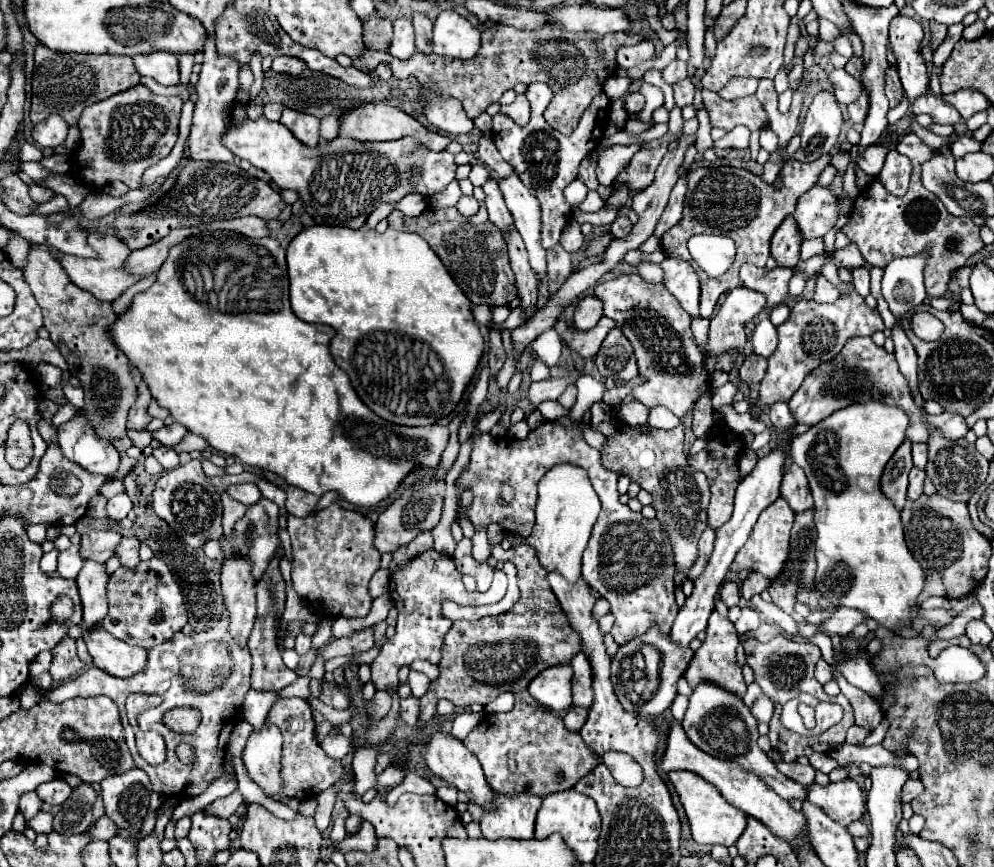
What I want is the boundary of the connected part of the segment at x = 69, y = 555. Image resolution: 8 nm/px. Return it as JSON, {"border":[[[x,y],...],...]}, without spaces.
{"border":[[[76,532],[72,537],[70,537],[72,542],[71,548],[69,550],[63,550],[59,552],[59,568],[57,572],[65,578],[77,578],[81,566],[83,566],[83,560],[79,558],[79,552],[77,548],[80,548],[81,534]]]}

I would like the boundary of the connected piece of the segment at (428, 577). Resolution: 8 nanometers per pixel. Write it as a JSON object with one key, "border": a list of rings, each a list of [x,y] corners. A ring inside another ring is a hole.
{"border":[[[429,550],[417,558],[413,558],[405,568],[395,572],[389,582],[389,594],[393,598],[395,608],[399,610],[397,630],[387,644],[383,644],[379,656],[371,664],[373,686],[377,690],[385,690],[389,694],[397,694],[399,686],[399,668],[409,666],[413,660],[427,660],[431,664],[441,662],[441,648],[447,630],[451,628],[451,620],[441,616],[441,602],[453,600],[455,604],[495,604],[505,596],[507,580],[505,572],[497,570],[493,578],[493,586],[485,592],[467,592],[462,582],[462,575],[457,570],[452,557]]]}

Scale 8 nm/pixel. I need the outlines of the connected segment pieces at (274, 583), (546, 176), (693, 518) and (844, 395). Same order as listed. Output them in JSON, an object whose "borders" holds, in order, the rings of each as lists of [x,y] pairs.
{"borders":[[[[283,546],[277,548],[275,558],[269,562],[265,574],[261,580],[257,582],[257,620],[255,620],[255,630],[251,632],[251,656],[253,656],[253,672],[251,672],[251,688],[255,690],[281,690],[283,686],[291,684],[297,674],[289,668],[285,668],[283,660],[281,660],[281,650],[277,646],[277,620],[281,618],[283,610],[285,610],[285,600],[287,600],[287,592],[285,592],[285,580],[281,576],[279,561],[283,558]]],[[[529,84],[525,90],[525,96],[531,104],[531,120],[527,126],[517,126],[509,116],[495,114],[493,116],[493,142],[497,144],[497,150],[501,156],[513,166],[513,170],[519,174],[523,184],[531,190],[531,194],[541,204],[541,244],[543,248],[553,248],[559,242],[559,236],[567,222],[571,220],[571,206],[563,196],[563,190],[577,178],[579,164],[585,156],[589,156],[605,130],[607,124],[607,108],[609,98],[605,94],[597,96],[587,112],[581,116],[581,124],[573,130],[571,136],[563,136],[555,132],[543,118],[545,108],[549,106],[553,98],[553,92],[547,84]]],[[[683,422],[673,430],[657,430],[657,428],[649,426],[651,432],[637,432],[637,428],[639,426],[621,426],[621,428],[617,428],[617,432],[607,438],[607,442],[601,450],[601,462],[607,470],[611,470],[619,476],[629,476],[633,482],[637,482],[643,490],[647,490],[653,496],[653,508],[657,512],[657,520],[667,530],[669,542],[671,542],[673,552],[675,552],[675,566],[677,566],[675,586],[681,588],[689,580],[689,570],[693,568],[693,564],[697,560],[699,534],[707,528],[709,482],[707,482],[707,476],[703,472],[691,470],[691,466],[687,462],[687,456],[683,452],[683,438],[685,438],[685,424]]],[[[851,338],[833,362],[811,372],[805,378],[803,386],[789,400],[789,408],[791,408],[791,414],[795,416],[797,424],[815,426],[817,422],[825,420],[833,412],[837,412],[849,404],[867,402],[867,400],[881,400],[881,402],[903,408],[905,414],[911,416],[911,426],[907,428],[907,438],[911,442],[927,440],[927,422],[931,422],[933,426],[939,426],[943,430],[943,434],[947,434],[947,438],[965,438],[965,434],[969,430],[969,426],[961,414],[943,412],[939,416],[929,416],[927,412],[913,406],[911,394],[907,390],[907,380],[903,378],[903,374],[899,374],[895,356],[887,354],[885,348],[875,346],[871,338]]]]}

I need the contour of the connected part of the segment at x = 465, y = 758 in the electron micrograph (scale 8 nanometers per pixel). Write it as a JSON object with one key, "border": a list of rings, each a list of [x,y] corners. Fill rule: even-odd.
{"border":[[[437,732],[433,734],[433,738],[429,740],[429,744],[425,746],[425,752],[423,752],[423,758],[427,762],[427,766],[431,768],[433,774],[441,776],[445,782],[449,782],[451,786],[455,786],[457,790],[465,792],[469,802],[481,806],[483,810],[493,810],[493,802],[495,802],[495,790],[489,786],[485,774],[483,774],[483,768],[479,764],[479,760],[463,746],[461,740],[457,738],[451,738],[451,734],[443,734],[443,732]]]}

